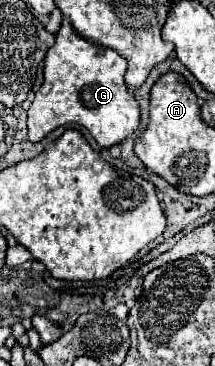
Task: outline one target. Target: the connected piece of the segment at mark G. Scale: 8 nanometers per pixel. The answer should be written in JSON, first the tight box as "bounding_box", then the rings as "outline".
{"bounding_box":[28,18,140,148],"outline":[[[64,18],[56,44],[44,60],[44,83],[28,110],[28,140],[40,142],[48,132],[64,124],[80,124],[90,130],[98,146],[110,148],[124,142],[140,126],[140,106],[124,84],[126,60],[114,52],[78,36]]]}

